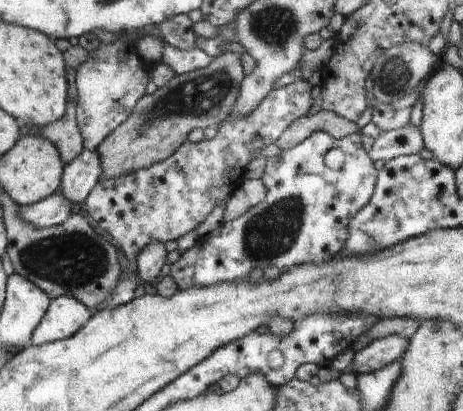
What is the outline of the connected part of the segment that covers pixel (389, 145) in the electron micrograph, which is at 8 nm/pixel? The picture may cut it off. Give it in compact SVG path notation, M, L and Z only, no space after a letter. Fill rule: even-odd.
M408 123L399 129L380 131L368 153L374 162L376 160L388 162L394 157L419 154L422 148L425 146L419 126Z

